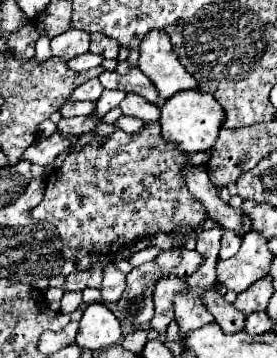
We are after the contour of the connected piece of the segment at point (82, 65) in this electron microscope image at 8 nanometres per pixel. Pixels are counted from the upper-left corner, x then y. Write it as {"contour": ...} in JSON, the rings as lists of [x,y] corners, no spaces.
{"contour":[[[83,53],[83,55],[77,55],[75,59],[69,59],[67,61],[67,67],[81,73],[81,71],[87,71],[87,69],[93,69],[97,65],[101,65],[101,57],[99,55],[93,55],[93,53]]]}

